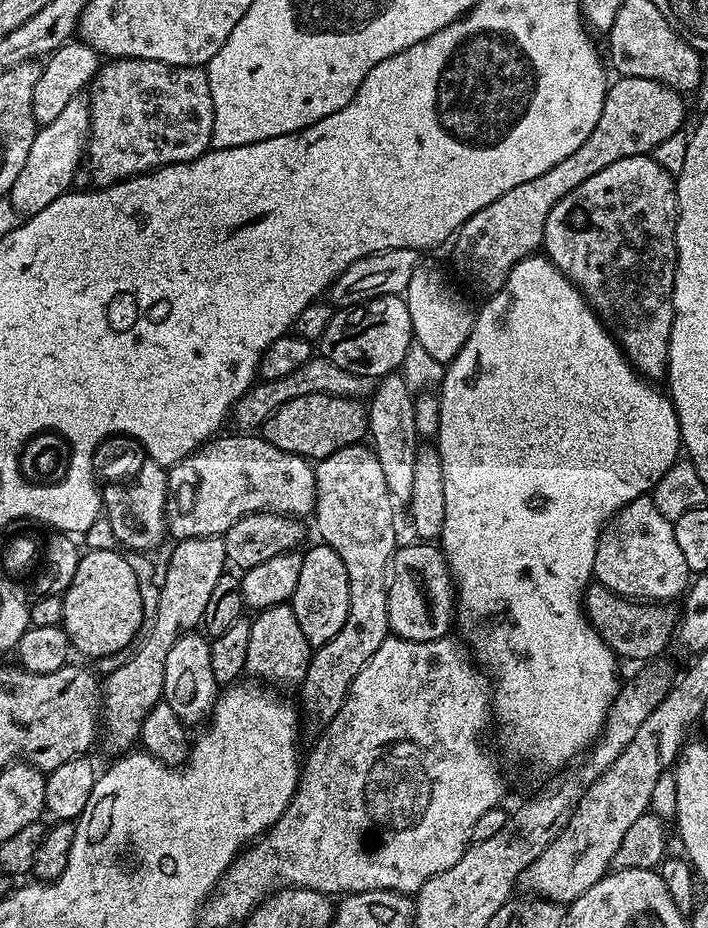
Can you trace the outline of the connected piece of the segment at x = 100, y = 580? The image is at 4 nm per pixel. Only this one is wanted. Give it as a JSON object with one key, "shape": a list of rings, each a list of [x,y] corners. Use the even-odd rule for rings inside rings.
{"shape":[[[112,548],[85,551],[78,562],[74,582],[62,594],[62,627],[68,635],[68,643],[75,651],[77,648],[82,655],[91,658],[114,654],[115,651],[124,652],[127,644],[141,635],[146,624],[141,579],[131,570],[125,553]]]}

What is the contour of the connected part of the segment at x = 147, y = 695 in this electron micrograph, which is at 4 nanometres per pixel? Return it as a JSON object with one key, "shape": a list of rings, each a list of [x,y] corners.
{"shape":[[[223,536],[186,538],[176,540],[173,545],[168,556],[168,569],[163,569],[159,596],[154,603],[156,613],[153,616],[151,613],[146,635],[139,641],[140,649],[132,657],[129,655],[117,671],[102,680],[102,695],[98,700],[102,709],[102,740],[108,743],[112,754],[123,754],[139,741],[146,714],[161,703],[164,694],[166,657],[180,636],[201,627],[206,602],[210,602],[210,594],[228,564]]]}

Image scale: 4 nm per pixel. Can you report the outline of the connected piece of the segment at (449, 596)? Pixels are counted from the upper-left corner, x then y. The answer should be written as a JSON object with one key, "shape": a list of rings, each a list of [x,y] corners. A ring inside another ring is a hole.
{"shape":[[[432,542],[415,543],[401,543],[392,555],[390,579],[388,581],[388,627],[391,635],[401,636],[403,640],[430,642],[447,636],[453,631],[456,615],[456,585],[443,551]]]}

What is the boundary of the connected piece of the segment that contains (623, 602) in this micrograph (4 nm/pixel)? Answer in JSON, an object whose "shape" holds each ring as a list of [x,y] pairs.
{"shape":[[[595,582],[588,585],[584,591],[584,613],[588,615],[589,622],[594,626],[594,630],[602,638],[602,642],[606,642],[606,646],[610,646],[612,652],[617,657],[628,660],[640,660],[639,662],[652,662],[668,648],[668,639],[673,639],[674,633],[678,628],[678,612],[672,609],[664,602],[637,602],[635,600],[627,600],[625,596],[614,594],[606,586]]]}

